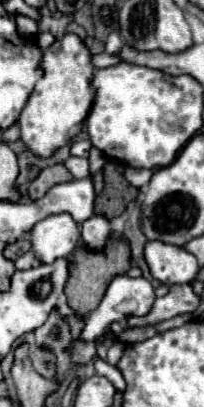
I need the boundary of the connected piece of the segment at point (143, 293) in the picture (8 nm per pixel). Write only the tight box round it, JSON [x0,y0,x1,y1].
[79,275,155,343]

